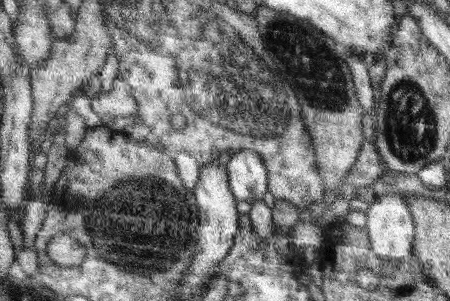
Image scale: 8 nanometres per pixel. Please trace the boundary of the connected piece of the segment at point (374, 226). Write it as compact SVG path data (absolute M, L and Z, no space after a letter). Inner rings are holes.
M400 193L377 197L369 207L366 219L365 228L378 257L388 259L391 264L407 255L411 257L411 241L416 237L416 231L413 231L415 217Z

